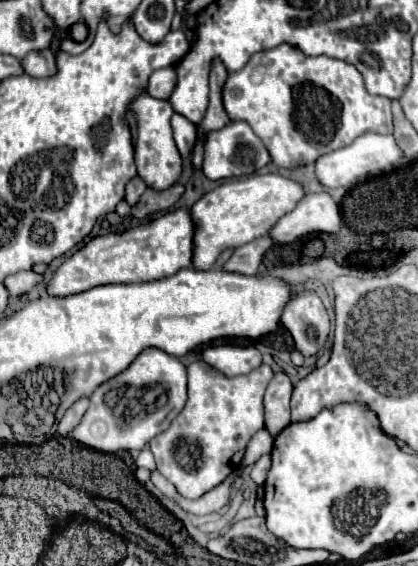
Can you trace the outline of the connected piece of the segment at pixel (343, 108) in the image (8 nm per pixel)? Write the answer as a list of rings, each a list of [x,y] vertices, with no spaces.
[[[292,45],[256,53],[240,73],[230,73],[224,85],[224,107],[232,121],[246,121],[266,145],[274,165],[294,169],[314,163],[318,157],[350,145],[364,133],[392,133],[390,99],[370,95],[362,75],[346,61],[332,57],[308,57]]]

